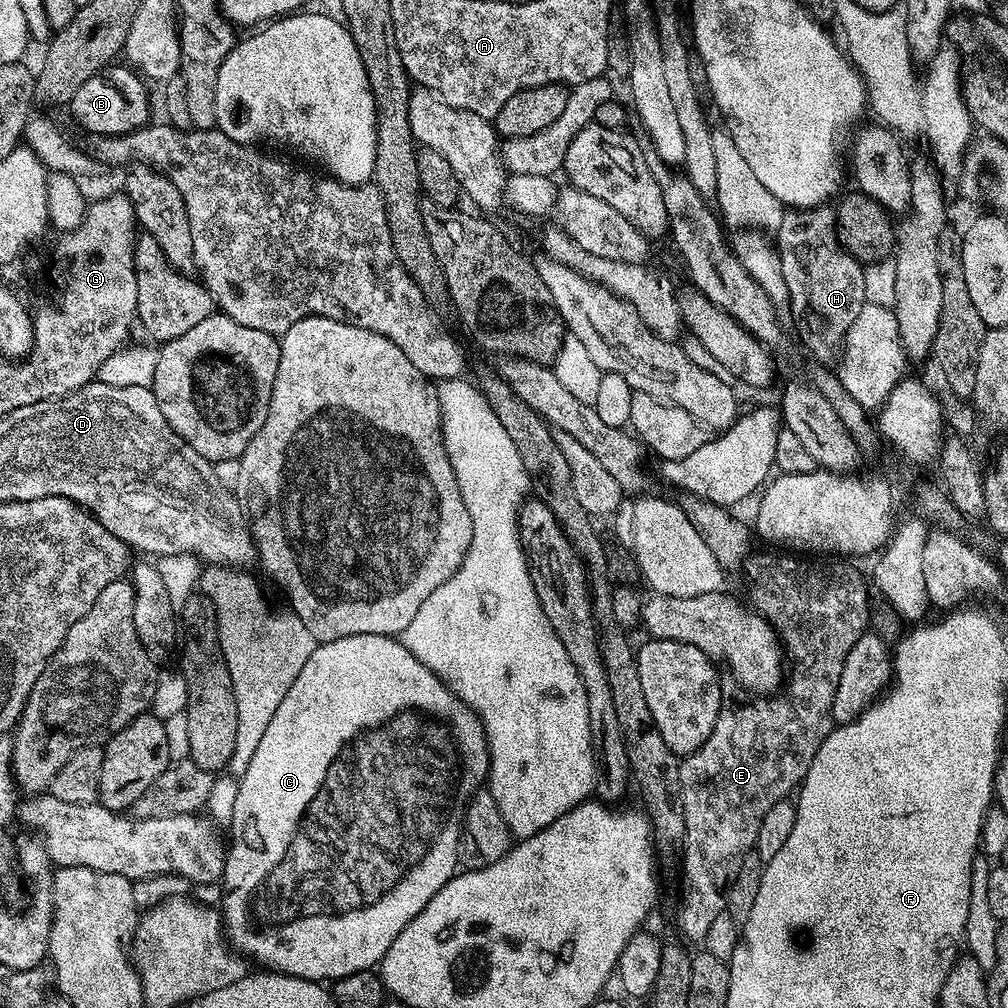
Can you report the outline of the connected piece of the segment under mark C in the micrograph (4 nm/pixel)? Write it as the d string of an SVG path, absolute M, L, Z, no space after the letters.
M354 634L350 638L338 638L325 644L317 643L314 654L310 654L310 658L306 662L306 666L302 666L298 678L294 678L294 686L290 686L290 690L286 690L286 698L282 698L278 710L274 710L274 718L270 718L270 726L266 726L266 730L258 742L258 750L254 750L254 758L250 758L250 766L246 766L246 774L238 777L237 784L240 785L237 786L236 797L232 800L232 844L230 840L226 848L222 877L222 919L224 934L229 945L233 949L242 950L245 957L251 958L253 961L256 959L260 963L257 965L263 966L265 969L278 972L281 976L297 976L303 980L335 982L355 972L367 972L375 969L379 965L380 959L386 954L386 950L390 950L390 942L394 942L394 938L398 938L398 934L402 934L402 930L411 922L413 916L417 916L421 908L426 906L426 902L430 902L430 898L434 898L434 894L438 894L438 890L442 890L442 886L446 886L448 879L457 875L462 829L466 824L468 803L471 802L472 796L478 790L485 787L489 763L486 734L475 710L462 703L429 668L422 666L422 662L418 662L418 658L414 658L414 654L410 654L410 650L406 650L406 646L399 639L378 634Z

